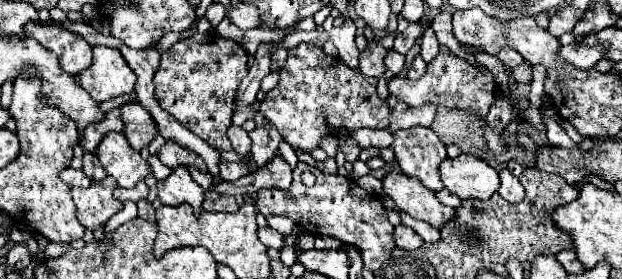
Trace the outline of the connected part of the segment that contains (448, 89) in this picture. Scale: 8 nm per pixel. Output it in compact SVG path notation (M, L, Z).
M442 46L438 56L428 64L428 70L422 78L418 78L418 80L392 78L392 80L388 80L388 92L410 106L424 106L424 104L432 102L436 106L452 106L452 108L470 110L484 118L488 114L488 108L494 102L496 84L488 70L474 68L472 64L454 56L448 48Z

